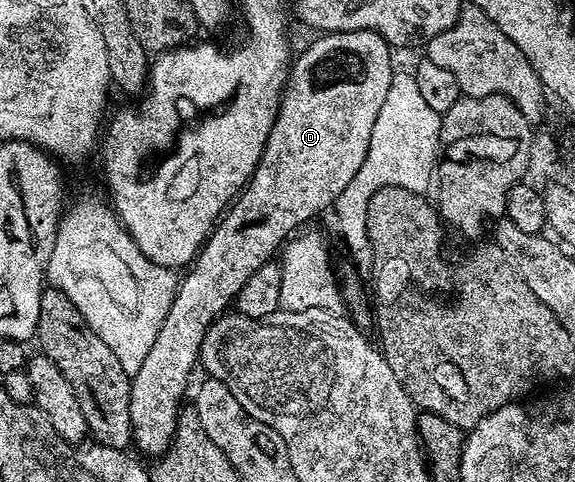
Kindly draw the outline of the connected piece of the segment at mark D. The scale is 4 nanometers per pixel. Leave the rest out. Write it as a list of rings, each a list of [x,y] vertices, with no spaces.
[[[353,30],[352,32],[329,32],[320,35],[319,40],[315,40],[303,53],[294,57],[291,71],[287,73],[287,84],[283,88],[283,101],[279,103],[279,113],[273,124],[273,130],[269,134],[269,138],[265,142],[265,150],[261,154],[261,158],[257,162],[255,172],[251,179],[247,181],[243,191],[235,197],[233,203],[223,213],[218,224],[211,229],[211,235],[204,242],[203,247],[199,250],[199,255],[191,261],[186,269],[187,277],[178,284],[171,296],[171,305],[169,306],[169,314],[165,314],[165,322],[161,322],[161,326],[157,330],[157,338],[153,338],[153,346],[149,350],[149,354],[145,354],[145,363],[141,365],[141,370],[137,370],[137,374],[131,377],[131,401],[129,402],[129,414],[131,415],[131,435],[133,437],[134,447],[140,448],[145,455],[150,458],[158,458],[167,451],[171,445],[171,438],[174,436],[181,409],[184,407],[183,395],[187,392],[187,383],[191,380],[191,371],[195,368],[195,363],[198,365],[201,360],[203,351],[203,343],[207,337],[209,326],[213,326],[213,322],[218,320],[220,316],[228,311],[227,308],[236,303],[241,286],[245,286],[245,282],[249,282],[249,278],[253,278],[253,274],[257,274],[257,270],[261,270],[263,264],[268,263],[272,259],[271,256],[280,251],[286,245],[289,237],[292,234],[298,233],[302,224],[310,222],[314,216],[319,216],[323,211],[330,209],[335,203],[335,199],[341,194],[341,190],[345,190],[345,186],[349,186],[349,182],[353,182],[353,177],[356,176],[357,170],[361,170],[361,162],[365,162],[365,154],[369,150],[369,134],[373,134],[373,122],[377,122],[377,113],[381,111],[381,105],[385,102],[385,94],[389,94],[389,86],[391,85],[391,77],[393,75],[393,67],[391,68],[391,52],[393,53],[392,45],[387,43],[385,38],[381,38],[381,34],[377,34],[373,30]]]

